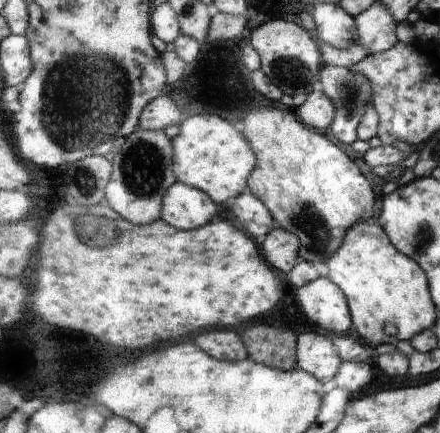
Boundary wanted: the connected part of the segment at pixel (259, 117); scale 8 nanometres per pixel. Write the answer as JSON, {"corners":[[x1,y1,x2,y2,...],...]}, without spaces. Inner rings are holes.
{"corners":[[264,104,263,107,251,109,249,115,243,117,243,125,243,133,247,133,247,143,258,158,258,163,247,181,247,185,251,183,251,189,247,187,247,191,255,193,255,197,263,197,264,203,267,201,265,204,279,229,286,229,299,238,299,260,308,261,323,269,325,261,342,247,347,229,364,219,367,207,373,207,375,197,369,181,337,145,315,133,313,128,309,129,307,124,299,123,291,113,285,113,283,106]]}

